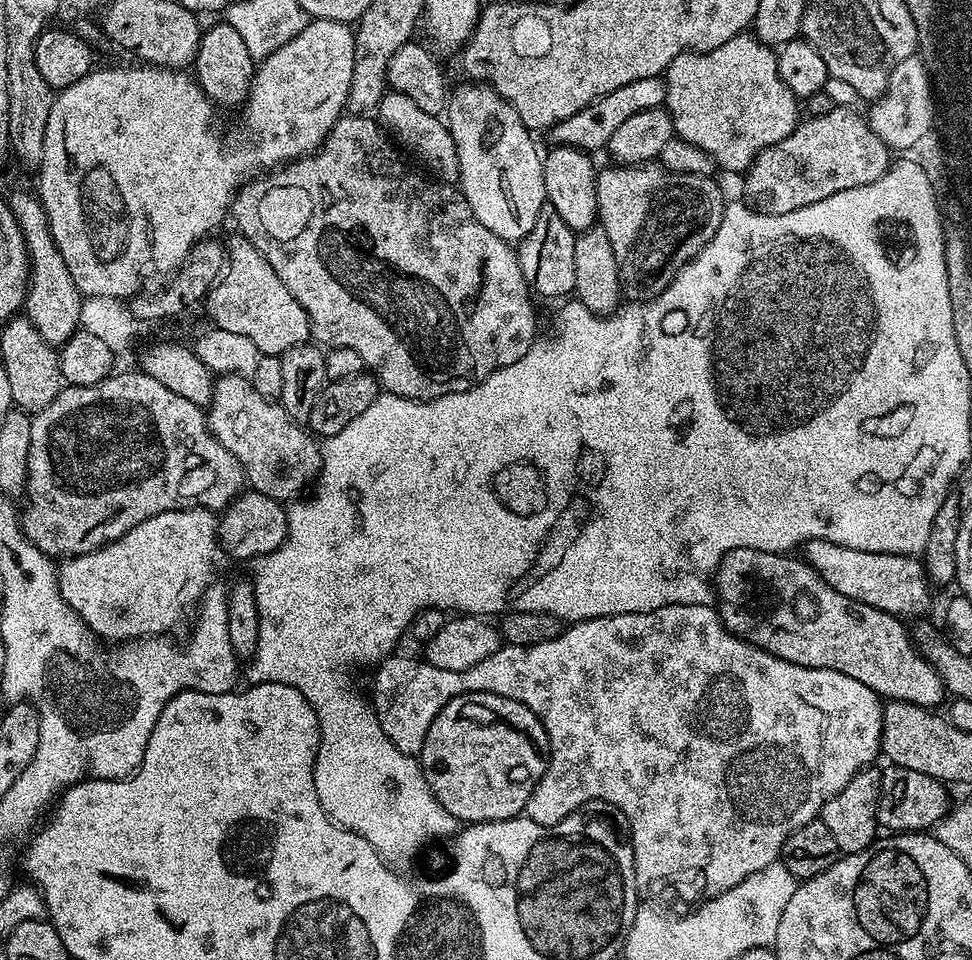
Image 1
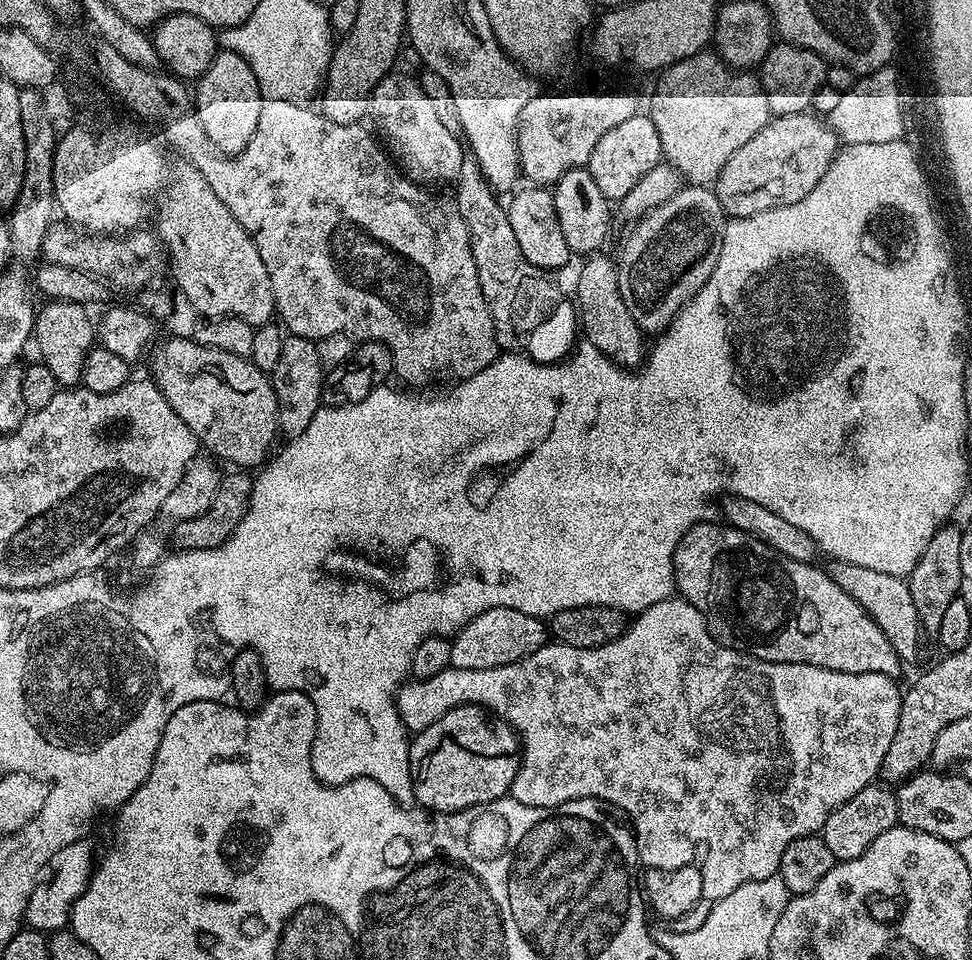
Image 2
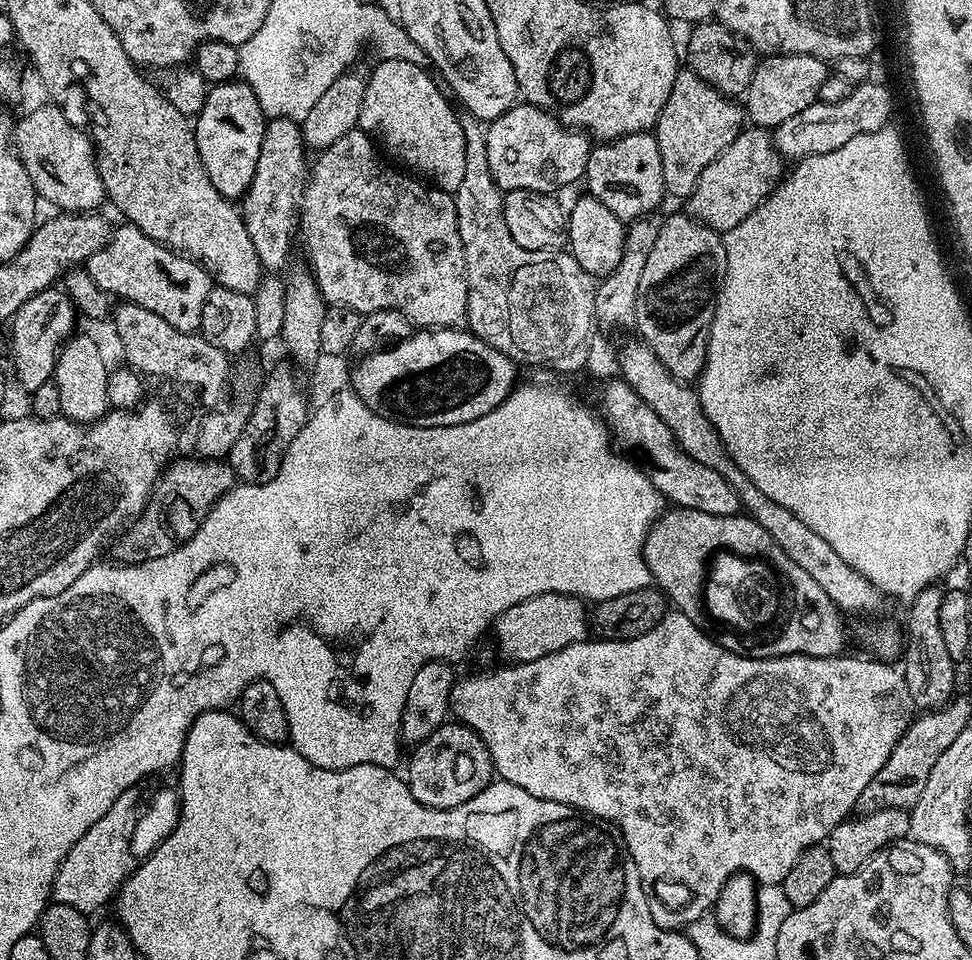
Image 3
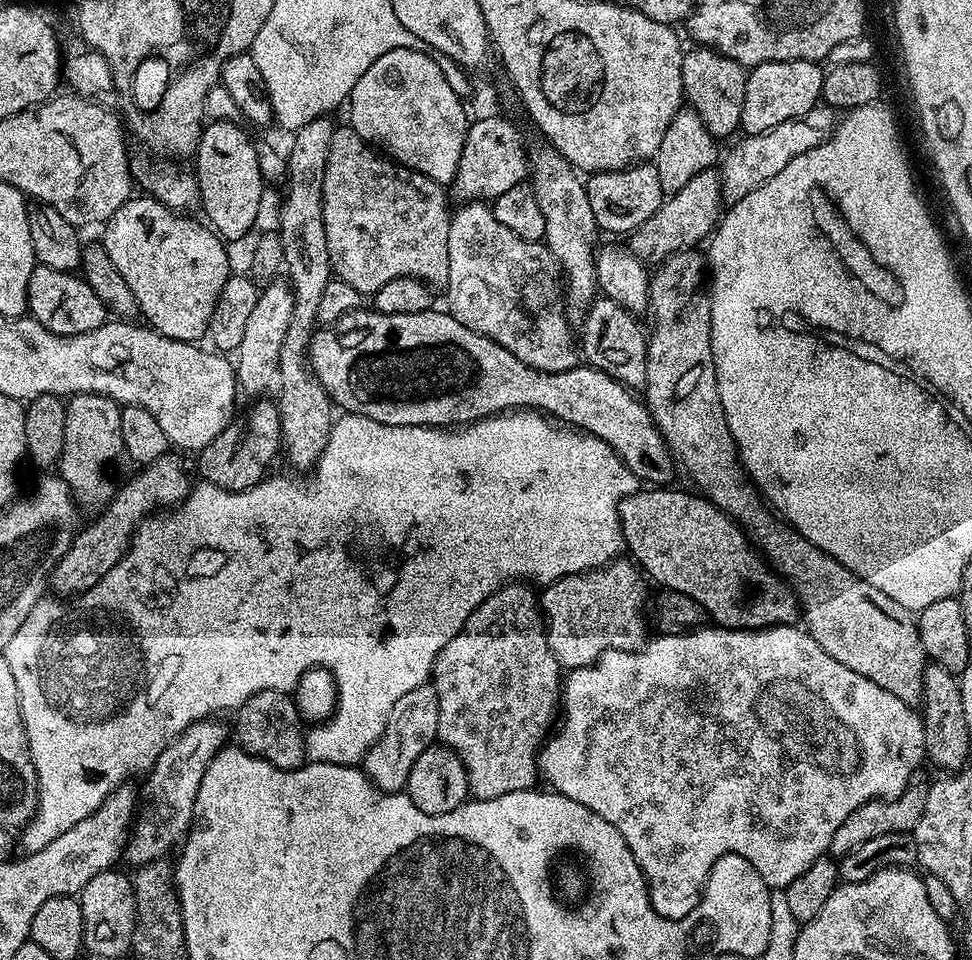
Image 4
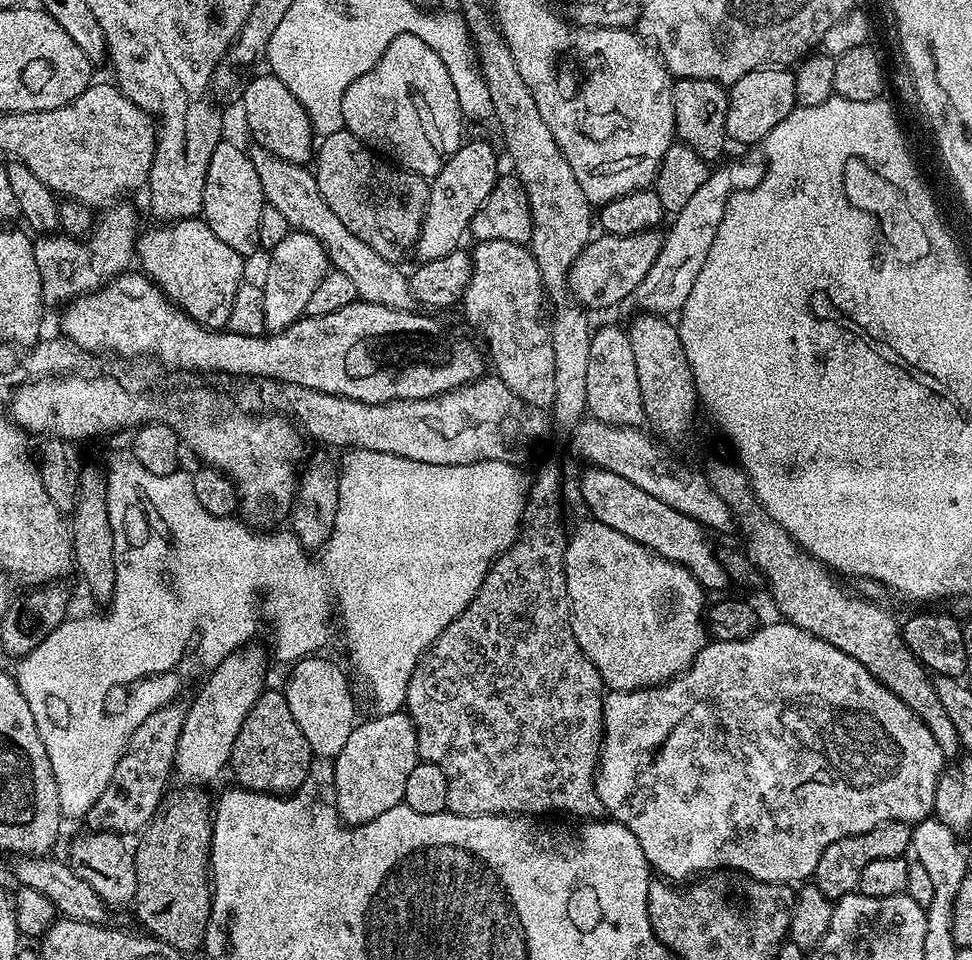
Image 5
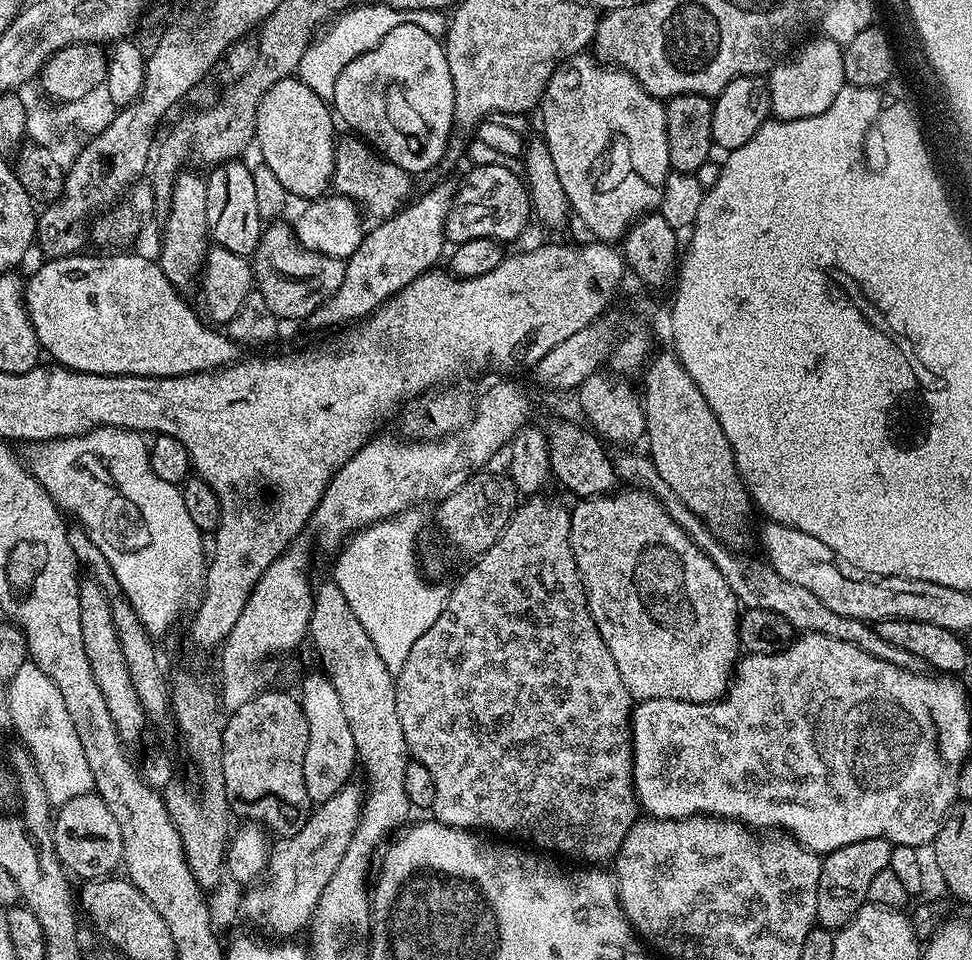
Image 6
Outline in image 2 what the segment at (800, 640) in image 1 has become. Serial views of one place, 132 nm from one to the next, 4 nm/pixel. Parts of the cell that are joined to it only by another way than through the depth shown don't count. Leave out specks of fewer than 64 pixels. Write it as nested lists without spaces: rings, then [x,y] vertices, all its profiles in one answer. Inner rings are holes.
[[[701,522],[694,525],[682,538],[682,542],[678,542],[676,553],[672,559],[672,572],[676,575],[675,591],[701,612],[708,624],[709,632],[715,636],[718,643],[766,662],[809,664],[826,670],[838,670],[842,674],[886,674],[893,678],[899,677],[900,667],[902,667],[900,655],[894,650],[894,646],[890,646],[886,634],[882,634],[882,630],[878,630],[878,622],[874,622],[874,618],[870,618],[870,614],[866,614],[866,610],[862,610],[862,606],[858,606],[858,602],[854,602],[854,598],[850,598],[850,594],[846,594],[846,590],[842,590],[842,586],[838,586],[838,582],[834,582],[825,569],[823,572],[822,569],[816,568],[815,563],[807,564],[798,562],[794,558],[786,558],[782,554],[778,554],[778,550],[758,542],[758,538],[750,538],[750,534],[730,527],[726,522],[708,523]]]

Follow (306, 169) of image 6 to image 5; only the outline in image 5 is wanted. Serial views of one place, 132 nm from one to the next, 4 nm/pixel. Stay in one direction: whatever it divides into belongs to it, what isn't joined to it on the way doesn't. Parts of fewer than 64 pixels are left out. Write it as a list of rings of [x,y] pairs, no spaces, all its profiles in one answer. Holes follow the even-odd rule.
[[[271,74],[256,76],[247,84],[248,81],[243,85],[242,93],[244,120],[252,131],[251,139],[286,162],[307,165],[314,156],[314,133],[306,110],[302,110],[302,102],[298,102],[284,83]]]

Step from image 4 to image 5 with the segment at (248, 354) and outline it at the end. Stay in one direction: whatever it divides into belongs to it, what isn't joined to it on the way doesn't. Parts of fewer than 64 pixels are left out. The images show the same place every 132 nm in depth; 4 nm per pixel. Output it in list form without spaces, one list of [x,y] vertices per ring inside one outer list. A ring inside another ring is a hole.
[[[289,231],[278,246],[270,249],[268,260],[268,269],[264,272],[262,287],[264,290],[264,301],[262,307],[266,309],[264,326],[269,333],[281,332],[290,327],[290,325],[304,315],[307,303],[318,290],[318,282],[330,270],[328,255],[326,250],[314,238],[305,232]]]

